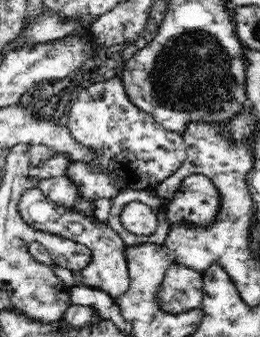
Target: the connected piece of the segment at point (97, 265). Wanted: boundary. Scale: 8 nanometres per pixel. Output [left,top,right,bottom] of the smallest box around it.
[18,187,130,298]

